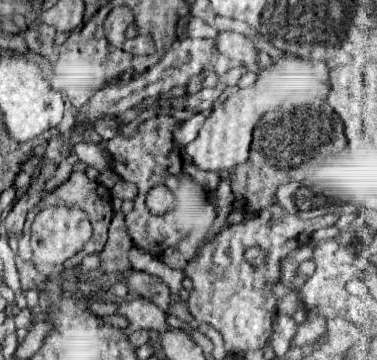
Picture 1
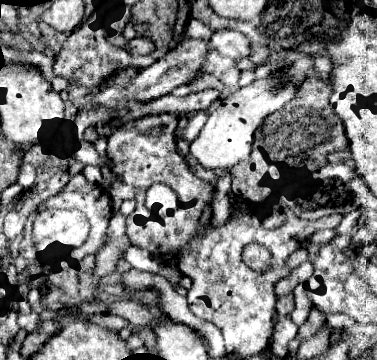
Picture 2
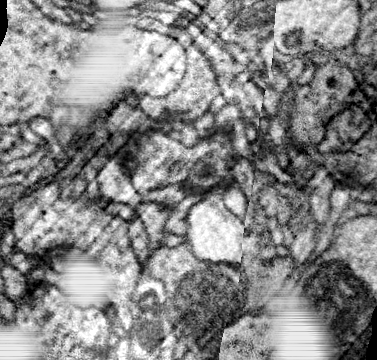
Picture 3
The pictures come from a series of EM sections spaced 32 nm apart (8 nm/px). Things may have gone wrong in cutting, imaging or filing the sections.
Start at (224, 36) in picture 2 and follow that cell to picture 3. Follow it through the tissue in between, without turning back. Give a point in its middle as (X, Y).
(300, 248)

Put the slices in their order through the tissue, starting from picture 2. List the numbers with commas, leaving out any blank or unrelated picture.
2, 1, 3

